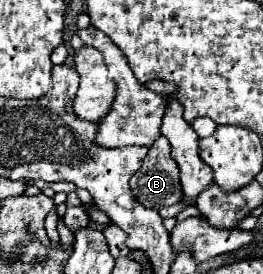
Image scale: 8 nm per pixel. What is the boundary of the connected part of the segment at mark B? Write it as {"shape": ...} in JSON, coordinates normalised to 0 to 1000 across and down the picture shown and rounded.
{"shape":[[[624,493],[608,507],[593,507],[586,536],[563,551],[563,566],[540,588],[540,609],[502,639],[494,690],[517,719],[517,734],[540,741],[548,755],[608,763],[608,755],[662,748],[684,734],[692,682],[684,682],[684,653],[677,653],[677,602],[646,573],[646,522],[624,507]]]}

